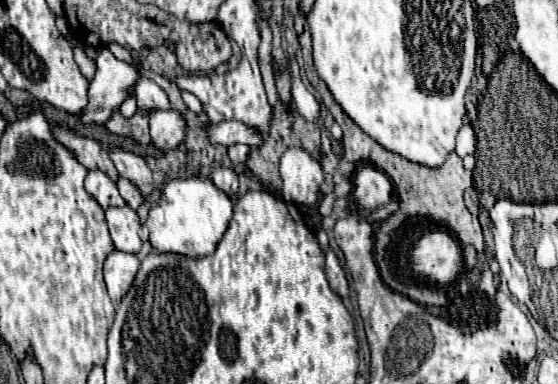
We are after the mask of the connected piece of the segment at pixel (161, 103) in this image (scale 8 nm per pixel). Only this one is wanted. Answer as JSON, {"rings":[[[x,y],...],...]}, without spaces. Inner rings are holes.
{"rings":[[[145,75],[137,79],[135,95],[137,95],[137,105],[143,109],[171,109],[169,95]]]}

